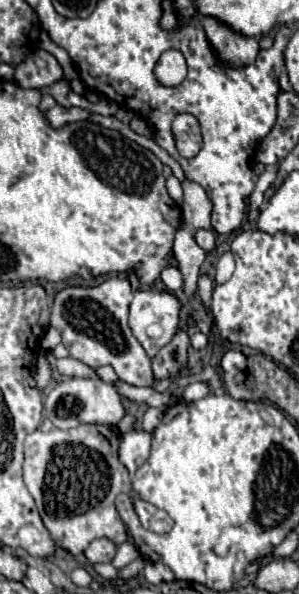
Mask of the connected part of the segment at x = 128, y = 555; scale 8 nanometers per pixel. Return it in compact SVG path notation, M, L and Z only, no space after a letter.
M124 542L120 548L118 548L118 552L116 552L116 556L114 556L114 560L112 560L112 566L116 568L116 570L122 570L124 566L128 566L132 560L136 560L140 554L138 554L138 550L136 550L136 546L132 544L132 542Z

